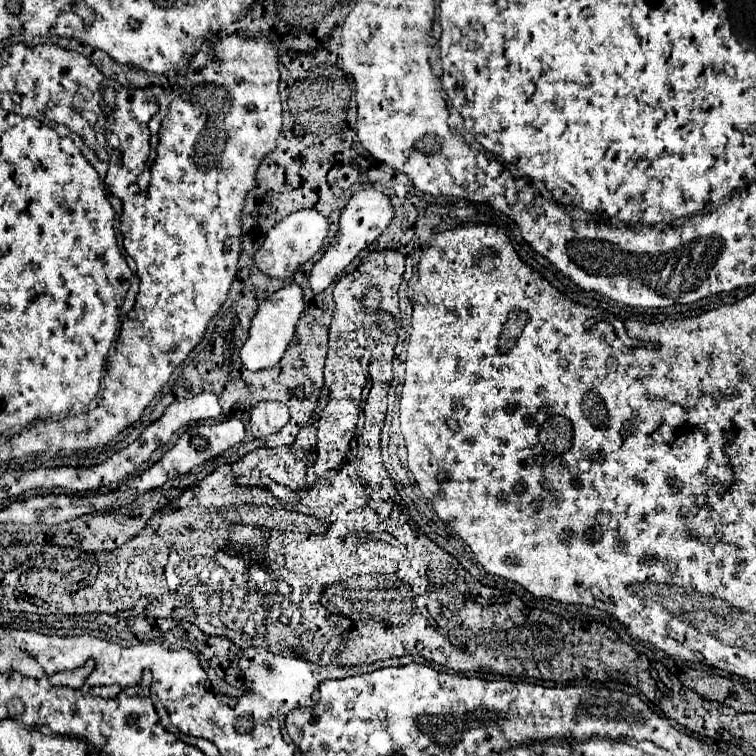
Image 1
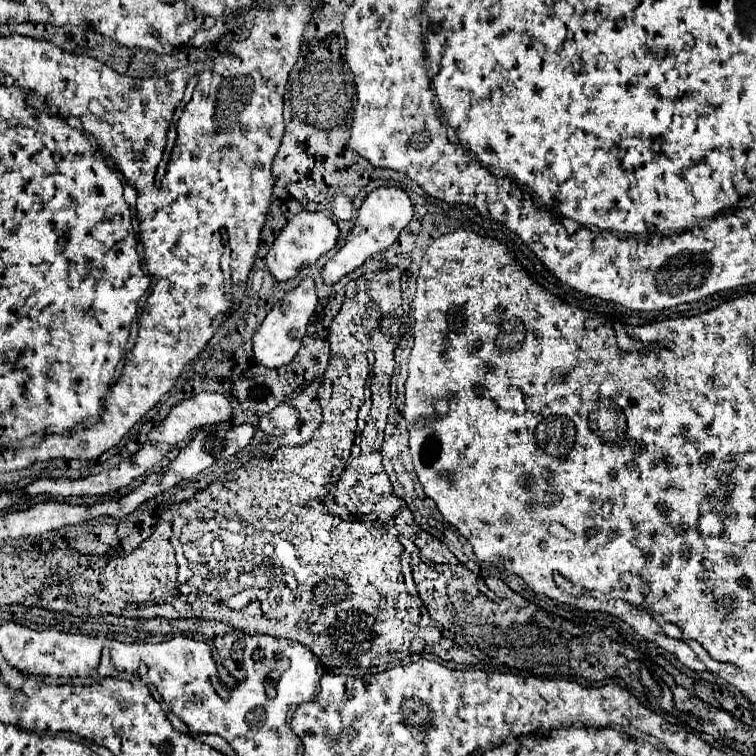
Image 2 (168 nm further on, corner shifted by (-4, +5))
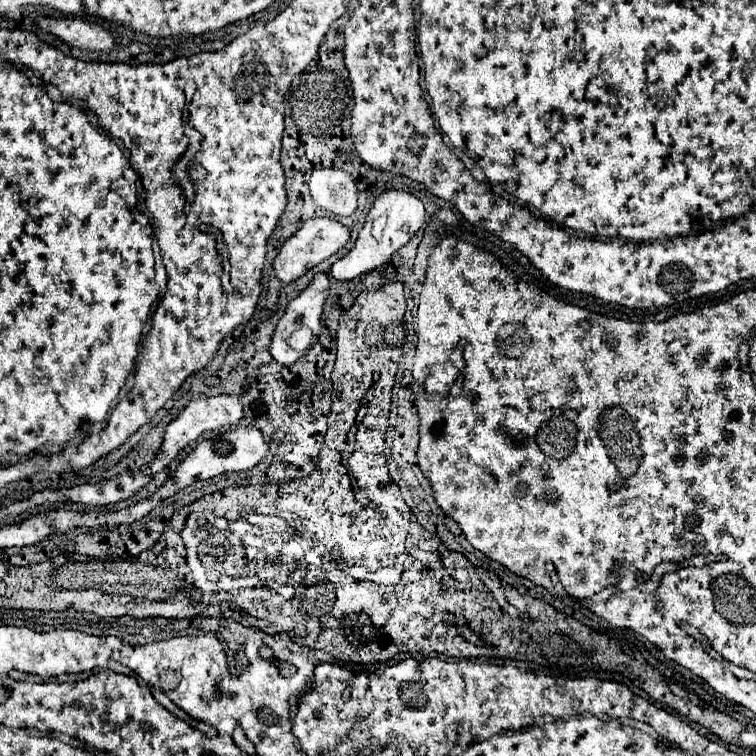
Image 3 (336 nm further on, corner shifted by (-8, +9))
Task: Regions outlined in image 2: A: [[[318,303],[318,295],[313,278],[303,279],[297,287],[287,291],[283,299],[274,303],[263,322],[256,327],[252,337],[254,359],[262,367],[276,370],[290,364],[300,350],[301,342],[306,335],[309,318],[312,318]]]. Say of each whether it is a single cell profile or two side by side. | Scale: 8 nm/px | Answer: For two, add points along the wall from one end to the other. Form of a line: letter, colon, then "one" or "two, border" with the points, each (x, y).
A: one

